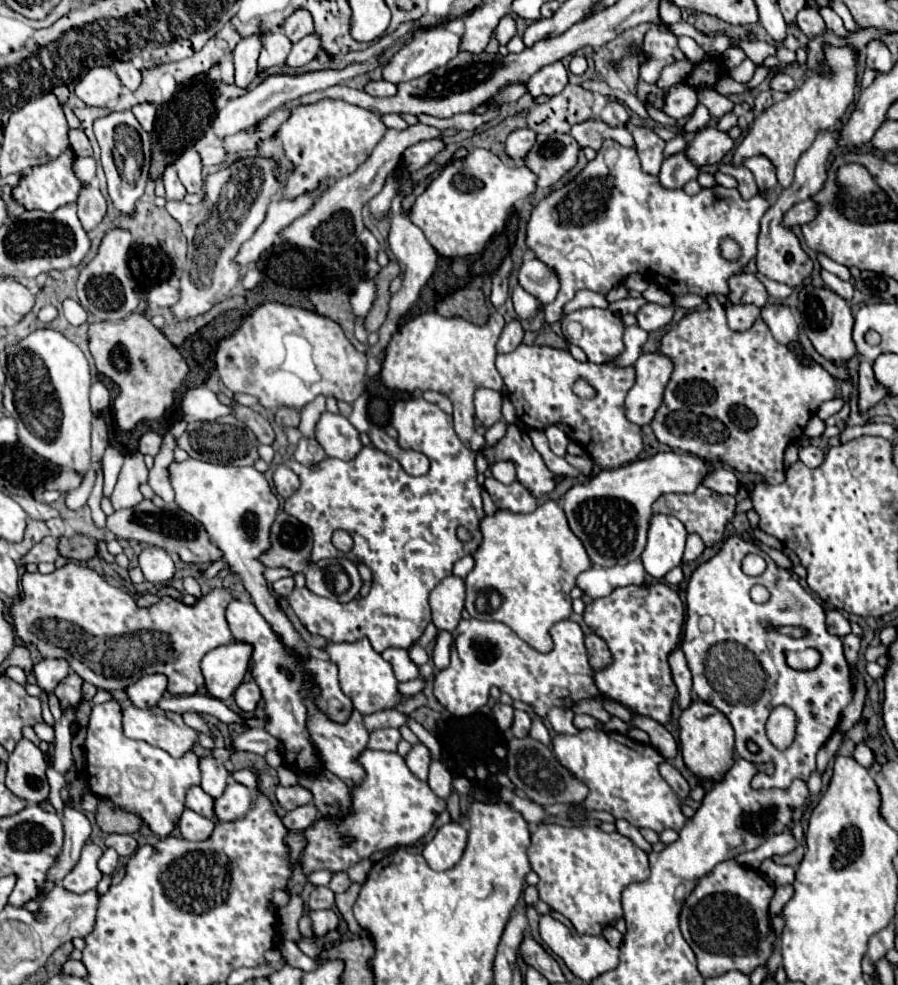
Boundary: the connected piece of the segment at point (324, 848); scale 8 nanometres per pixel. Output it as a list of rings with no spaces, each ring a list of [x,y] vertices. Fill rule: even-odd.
[[[364,749],[358,755],[358,763],[364,767],[366,775],[362,783],[350,785],[350,813],[340,819],[322,815],[304,831],[306,847],[298,861],[302,863],[302,871],[308,875],[318,869],[348,871],[374,851],[392,849],[396,845],[412,845],[430,831],[436,815],[446,809],[446,799],[440,799],[428,783],[418,781],[398,753]]]

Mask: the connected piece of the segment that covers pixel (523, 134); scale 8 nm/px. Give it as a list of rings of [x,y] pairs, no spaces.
[[[519,128],[509,134],[505,143],[505,149],[508,155],[516,161],[524,159],[524,153],[528,153],[528,149],[533,147],[536,134],[528,128]]]

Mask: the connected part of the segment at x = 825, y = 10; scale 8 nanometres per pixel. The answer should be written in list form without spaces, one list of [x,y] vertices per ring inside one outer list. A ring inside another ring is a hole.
[[[820,5],[818,7],[820,9],[820,15],[822,15],[822,19],[826,21],[826,27],[830,27],[834,33],[838,33],[840,37],[846,37],[846,29],[844,29],[844,25],[842,25],[842,19],[828,7],[828,5]]]

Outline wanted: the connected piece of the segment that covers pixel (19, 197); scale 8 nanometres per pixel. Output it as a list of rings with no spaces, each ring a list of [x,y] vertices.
[[[68,147],[60,157],[44,163],[44,165],[38,165],[38,167],[32,167],[28,173],[24,173],[18,181],[18,185],[12,189],[12,199],[22,205],[24,209],[42,209],[42,211],[56,211],[60,205],[64,203],[72,203],[78,199],[78,191],[80,191],[80,181],[78,177],[74,175],[74,169],[72,169],[72,163],[74,163],[76,155],[74,151]]]

